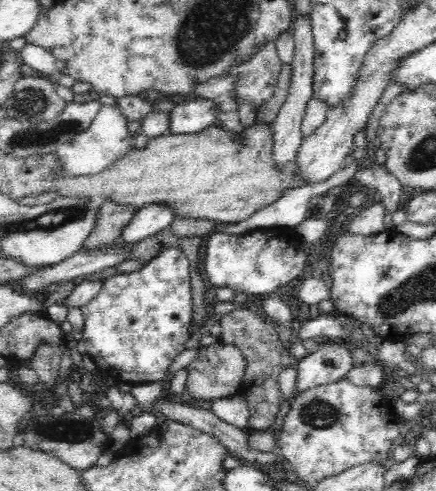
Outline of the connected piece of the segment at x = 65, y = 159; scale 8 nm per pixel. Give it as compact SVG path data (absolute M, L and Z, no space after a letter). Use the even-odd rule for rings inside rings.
M104 100L104 105L99 109L98 116L94 118L94 122L90 124L90 128L86 128L84 132L78 132L71 136L62 137L54 146L56 155L58 155L59 176L74 175L93 175L102 172L108 168L110 164L117 161L129 151L132 147L128 139L132 137L126 129L124 113L117 108L117 105L111 104L108 100Z

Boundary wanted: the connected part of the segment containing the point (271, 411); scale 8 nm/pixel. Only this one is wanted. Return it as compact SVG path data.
M240 306L221 315L219 325L221 337L218 340L238 348L245 360L244 374L236 395L244 399L248 408L247 431L267 431L275 423L283 402L277 382L278 374L284 368L295 365L288 345L279 338L277 324L270 320L264 321L256 313Z

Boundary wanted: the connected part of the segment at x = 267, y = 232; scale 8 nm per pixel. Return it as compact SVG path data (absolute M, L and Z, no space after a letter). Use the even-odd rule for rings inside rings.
M293 228L254 229L243 234L213 232L206 240L204 272L210 291L217 287L242 291L250 296L265 296L290 280L304 268L304 251Z

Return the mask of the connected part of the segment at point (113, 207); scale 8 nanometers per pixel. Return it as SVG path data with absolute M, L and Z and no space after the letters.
M109 200L101 202L97 212L96 226L81 244L81 250L100 250L114 246L118 240L121 226L136 212L131 206L118 206Z

